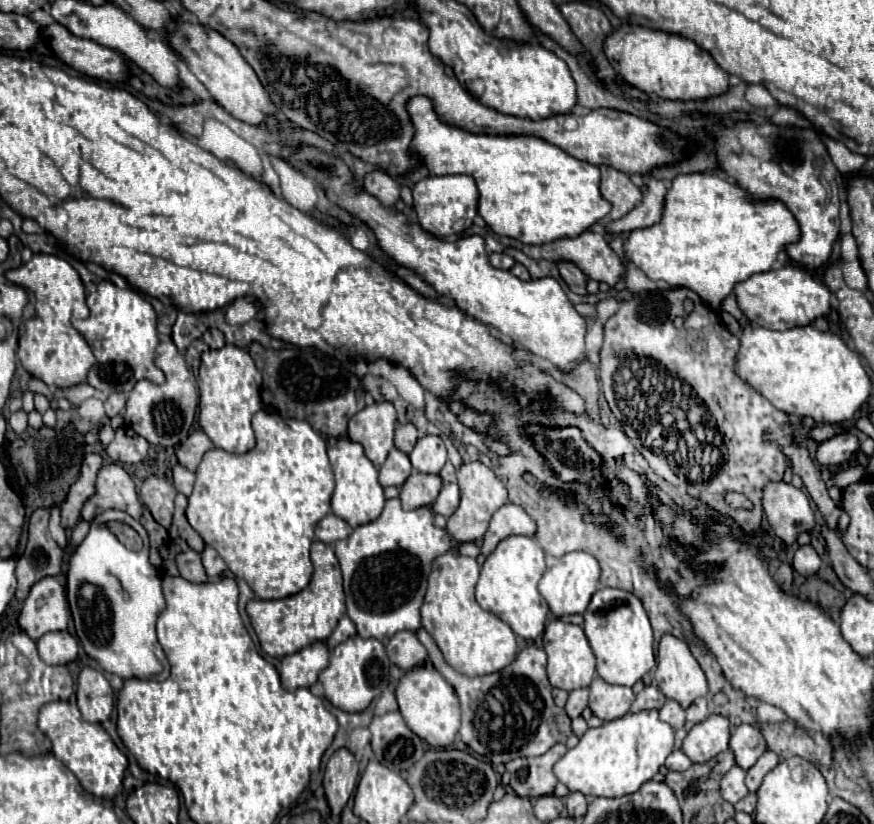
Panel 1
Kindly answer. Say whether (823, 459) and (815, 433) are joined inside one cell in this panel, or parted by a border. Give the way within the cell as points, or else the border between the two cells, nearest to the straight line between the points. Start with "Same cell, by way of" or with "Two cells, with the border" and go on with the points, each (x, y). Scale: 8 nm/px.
Two cells, with the border (819, 444), (847, 430)

